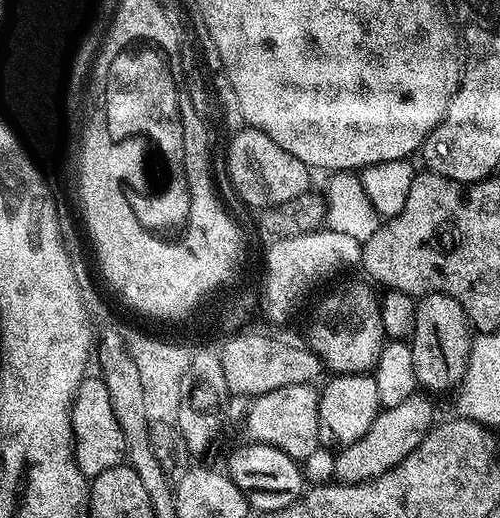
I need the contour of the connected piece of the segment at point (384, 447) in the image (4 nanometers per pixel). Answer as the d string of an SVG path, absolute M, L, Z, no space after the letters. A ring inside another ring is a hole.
M412 396L401 404L382 409L375 416L371 428L367 428L367 432L363 432L363 436L359 436L355 444L347 444L336 451L333 477L338 483L350 486L369 482L373 478L383 476L383 472L395 468L399 460L415 452L415 448L423 441L435 422L428 400L419 397Z

